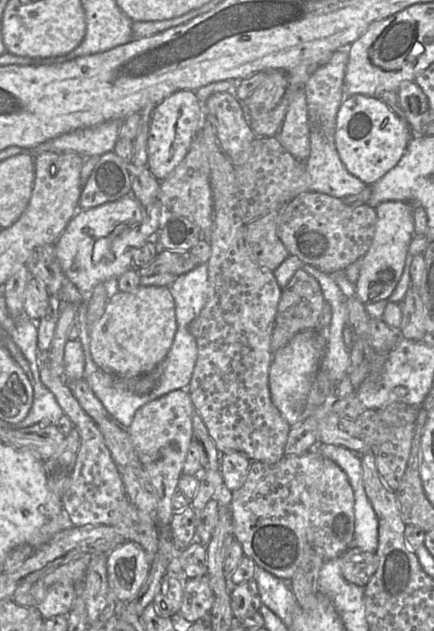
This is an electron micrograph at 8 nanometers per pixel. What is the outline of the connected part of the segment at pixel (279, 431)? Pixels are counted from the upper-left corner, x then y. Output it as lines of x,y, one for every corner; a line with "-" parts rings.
203,109
203,123
202,123
202,137
204,138
204,144
206,148
206,155
209,163
210,174
209,174
209,182
211,186
212,192
212,200
213,200
213,222
214,228
211,230
209,234
209,242
211,245
211,255
209,260
207,261
208,266
208,293
207,293
207,301
205,302
204,307
202,308
199,315
192,320
189,324
189,332
194,337
197,345
197,360
195,363
195,367
193,370
193,374
191,377
191,381
187,388
187,391
190,394
193,405
195,407
196,413
199,414
203,422
205,423
211,438
213,439
217,449
219,452
224,455
226,453
231,452
240,452
245,454
251,461
260,461
267,464
274,464
280,461
284,455
284,448
288,438
289,431
291,429
291,425
284,419
281,415
280,411
273,404
271,400
271,394
269,389
269,370
273,357
273,353
271,351
270,341
273,334
273,329
275,325
275,318
277,315
278,304
282,294
282,287
278,284
277,280
273,275
273,271
270,271
266,268
262,268
259,266
253,259
247,245
245,242
245,229
246,225
241,217
238,216
238,198
237,198
237,187
235,180
235,196
232,195
232,185
233,185
233,175
230,163
225,156
225,153
219,146
215,128
212,123
209,121
209,115
204,117
204,109

